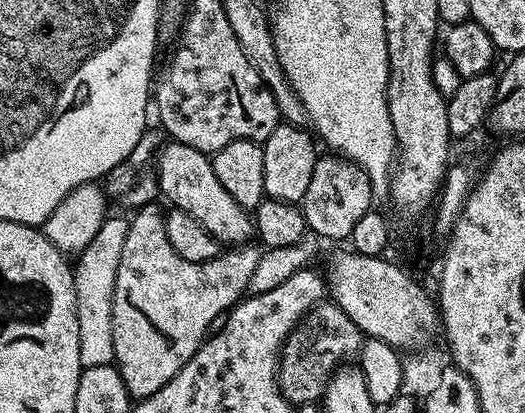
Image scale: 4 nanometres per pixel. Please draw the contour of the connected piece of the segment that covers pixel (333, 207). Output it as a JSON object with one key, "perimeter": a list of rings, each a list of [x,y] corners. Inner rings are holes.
{"perimeter":[[[336,157],[318,161],[315,172],[311,176],[311,184],[303,199],[303,215],[305,225],[318,239],[342,238],[348,239],[355,224],[365,214],[370,213],[375,197],[369,177],[360,166],[346,164]],[[334,158],[334,159],[333,159]],[[341,161],[341,162],[336,162]],[[345,165],[345,166],[344,166]]]}

